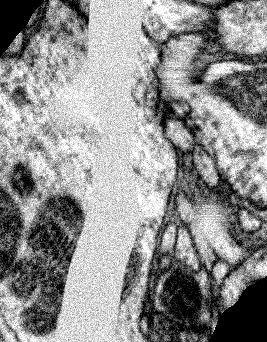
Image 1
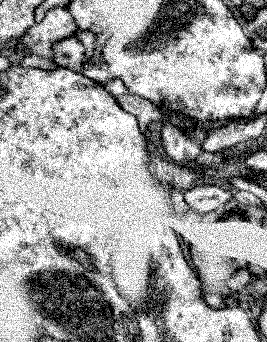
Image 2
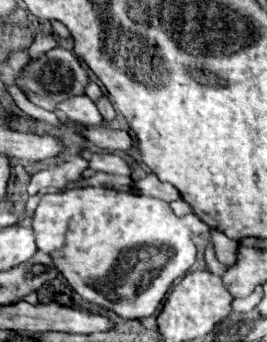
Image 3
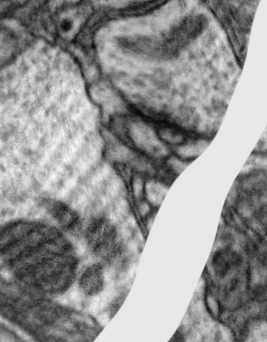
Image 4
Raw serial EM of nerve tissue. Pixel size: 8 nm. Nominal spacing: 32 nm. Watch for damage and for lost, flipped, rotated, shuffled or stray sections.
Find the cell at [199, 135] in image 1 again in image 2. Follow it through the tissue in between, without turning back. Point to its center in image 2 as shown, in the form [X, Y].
[182, 43]

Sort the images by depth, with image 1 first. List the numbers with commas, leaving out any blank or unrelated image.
1, 3, 2, 4

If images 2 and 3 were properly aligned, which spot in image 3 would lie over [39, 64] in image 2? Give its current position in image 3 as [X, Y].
[255, 241]

